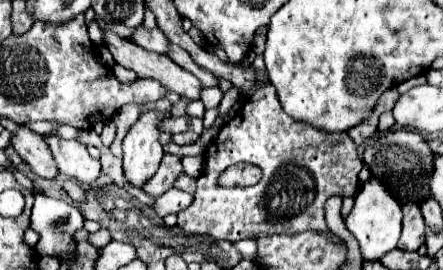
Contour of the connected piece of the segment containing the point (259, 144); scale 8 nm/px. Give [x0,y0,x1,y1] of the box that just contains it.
[178,85,362,243]

